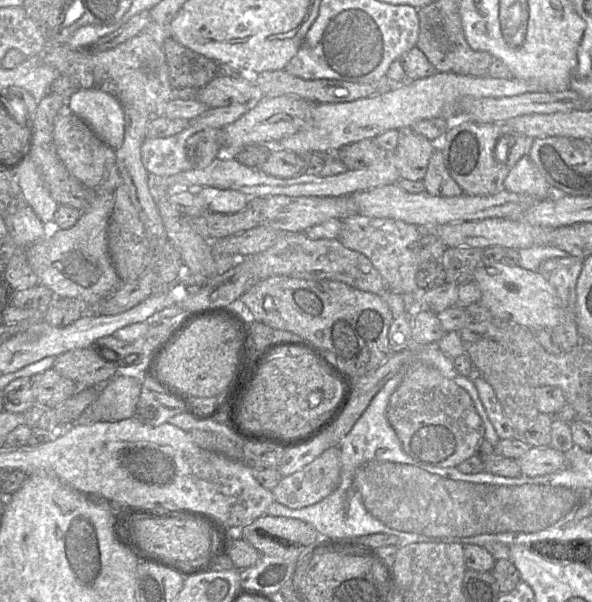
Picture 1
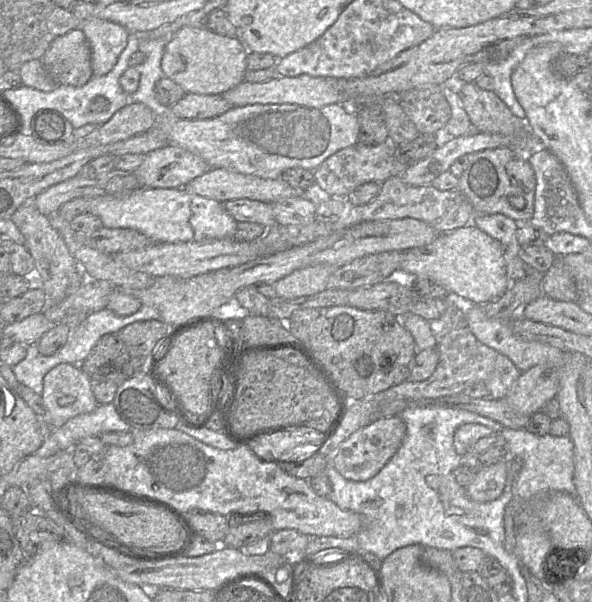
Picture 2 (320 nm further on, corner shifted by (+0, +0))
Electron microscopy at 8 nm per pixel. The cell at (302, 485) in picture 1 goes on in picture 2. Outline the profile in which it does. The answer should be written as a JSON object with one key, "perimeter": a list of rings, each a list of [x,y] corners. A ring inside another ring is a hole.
{"perimeter":[[[399,415],[378,419],[358,429],[338,446],[333,466],[347,480],[369,480],[396,454],[405,435],[406,425]]]}

